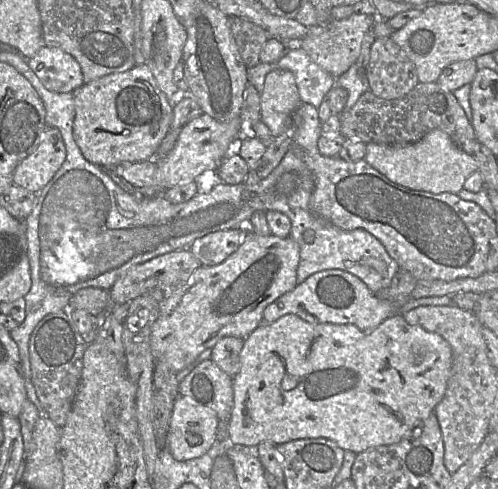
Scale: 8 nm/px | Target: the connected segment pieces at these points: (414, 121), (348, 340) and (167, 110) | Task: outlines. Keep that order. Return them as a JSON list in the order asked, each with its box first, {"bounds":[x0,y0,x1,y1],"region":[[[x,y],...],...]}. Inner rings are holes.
[{"bounds":[340,82,482,156],"region":[[[436,82],[418,83],[402,98],[386,100],[375,96],[370,90],[360,96],[356,104],[340,115],[340,133],[352,140],[364,143],[384,145],[407,145],[420,141],[427,133],[434,129],[444,131],[461,150],[474,156],[482,146],[477,139],[474,127],[469,122],[464,109],[459,104],[453,92],[442,89]]]},{"bounds":[227,314,451,454],"region":[[[287,314],[272,323],[261,323],[244,339],[240,353],[240,369],[232,379],[234,403],[227,421],[227,438],[232,444],[246,447],[257,447],[261,442],[280,445],[297,439],[326,438],[334,441],[344,451],[356,454],[372,447],[394,444],[406,438],[416,439],[421,435],[419,426],[434,412],[446,392],[451,366],[450,344],[437,333],[407,323],[399,314],[387,318],[379,326],[368,331],[360,330],[351,324],[312,324],[297,315]]]},{"bounds":[72,63,175,167],"region":[[[145,63],[135,65],[123,73],[110,74],[83,84],[72,93],[75,109],[73,137],[87,161],[99,167],[155,161],[155,153],[169,131],[175,103],[159,89],[151,70]]]}]

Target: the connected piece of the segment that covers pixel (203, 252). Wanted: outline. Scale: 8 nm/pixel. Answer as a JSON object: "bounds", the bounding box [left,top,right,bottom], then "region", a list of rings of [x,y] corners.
{"bounds":[189,228,246,266],"region":[[[234,228],[209,233],[193,241],[189,250],[202,266],[215,266],[224,262],[243,242],[246,230]]]}

